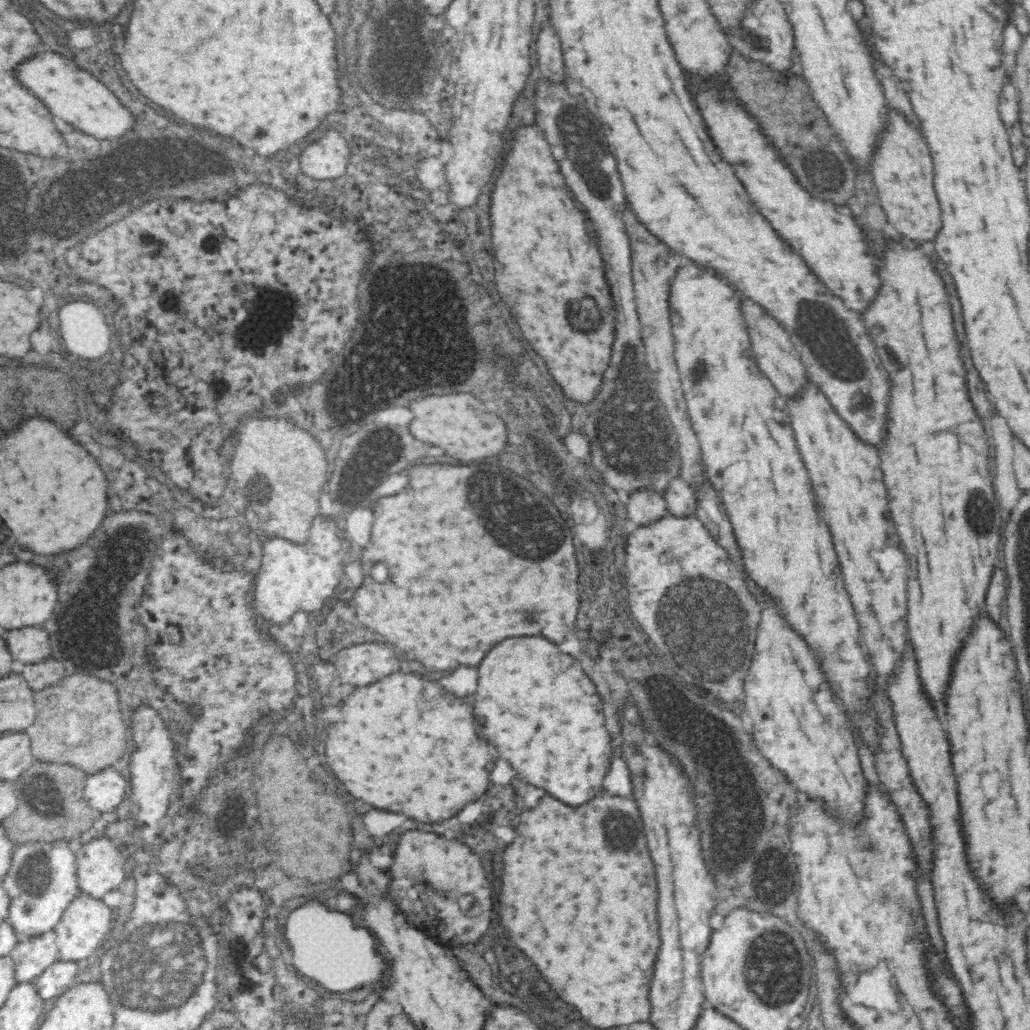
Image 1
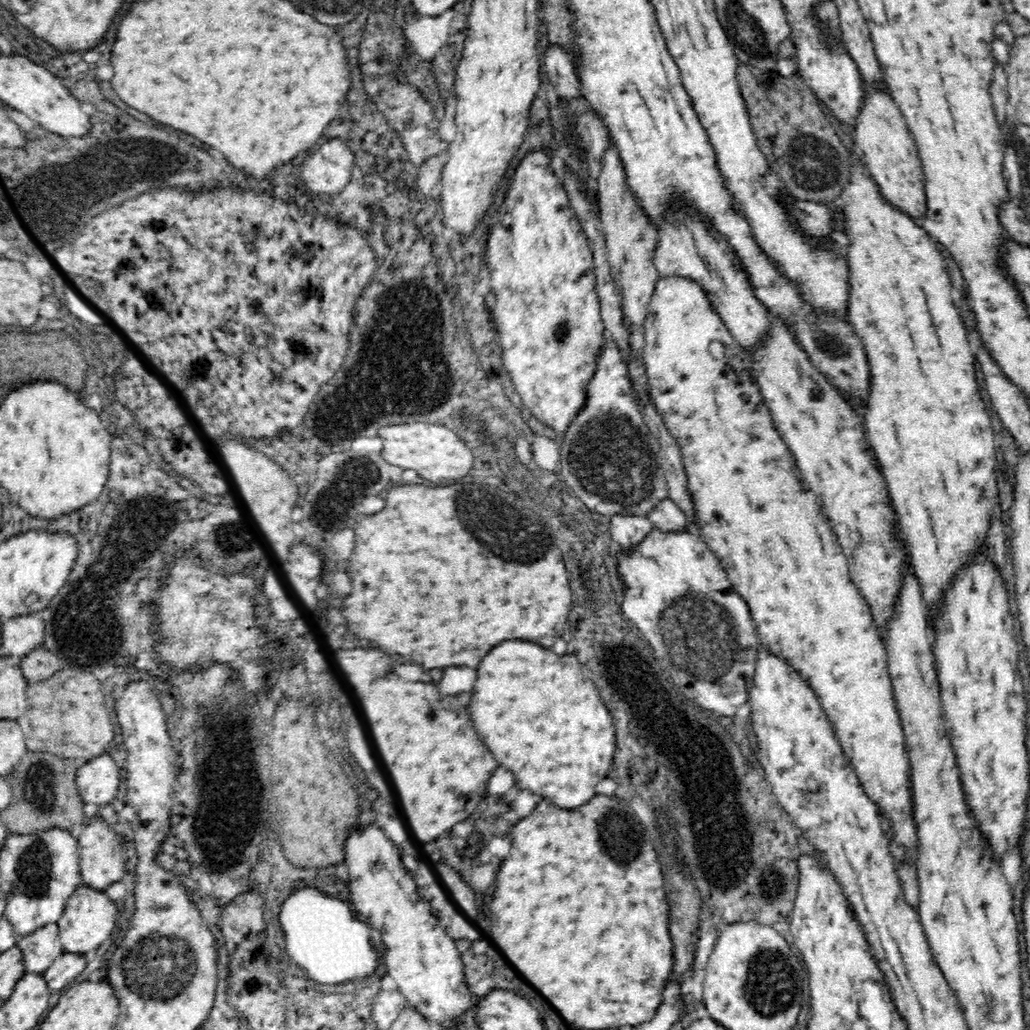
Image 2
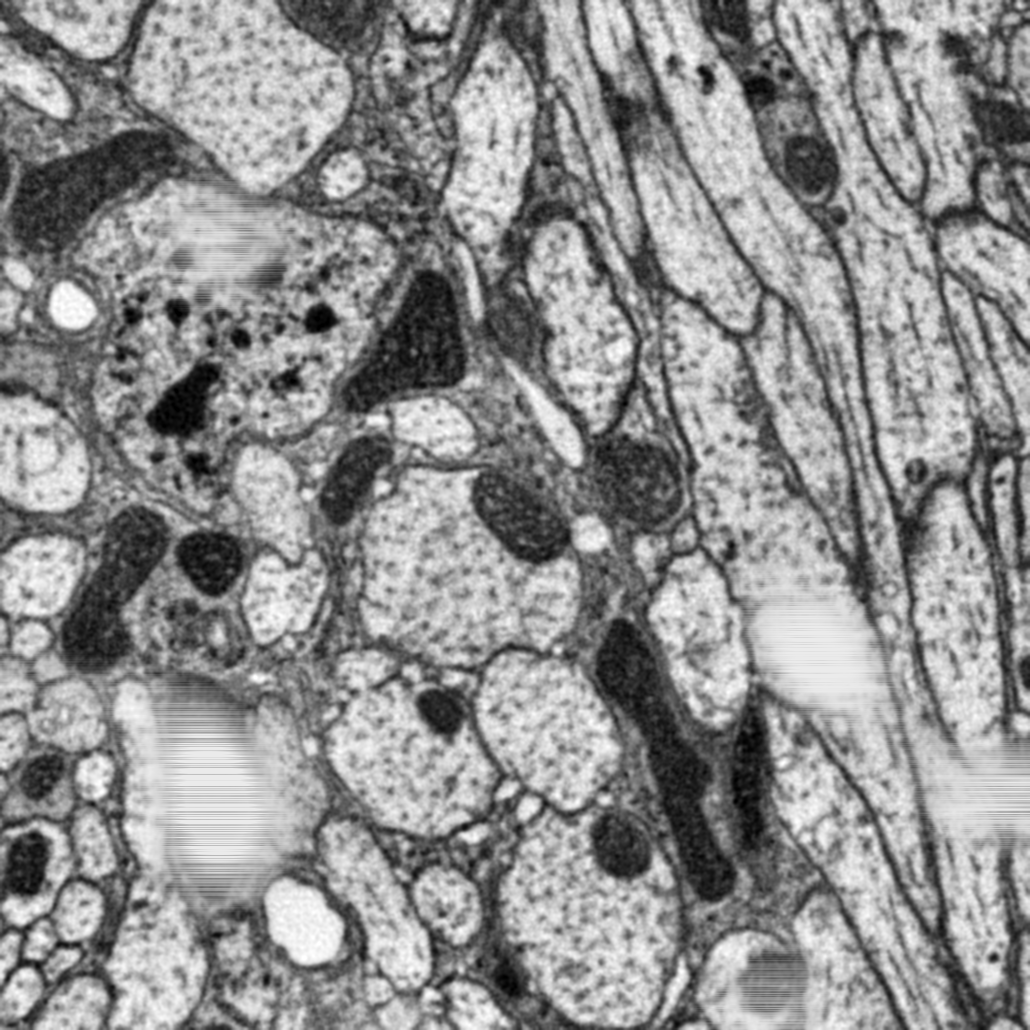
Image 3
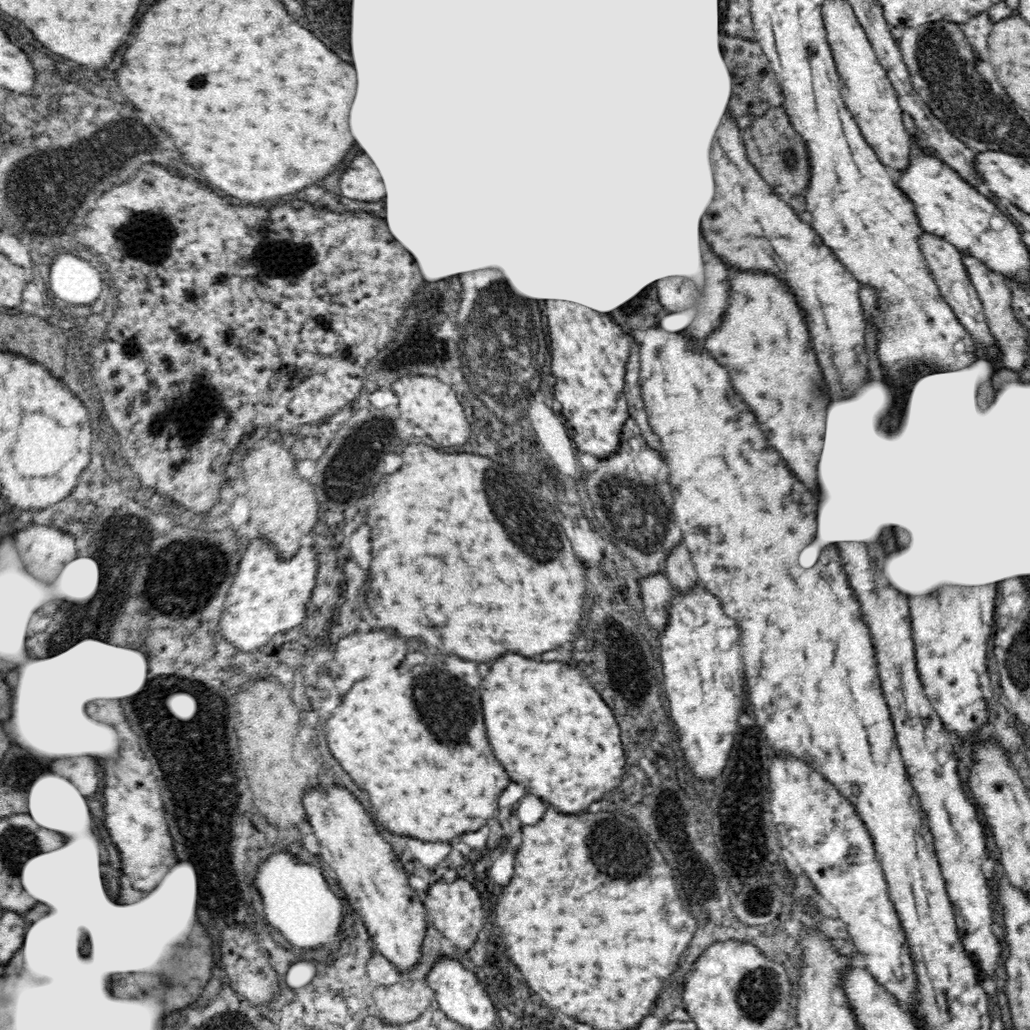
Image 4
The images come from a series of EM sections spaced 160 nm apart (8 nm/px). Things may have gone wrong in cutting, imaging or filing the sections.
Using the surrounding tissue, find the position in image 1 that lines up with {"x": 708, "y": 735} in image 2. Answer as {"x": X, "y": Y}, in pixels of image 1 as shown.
{"x": 709, "y": 735}

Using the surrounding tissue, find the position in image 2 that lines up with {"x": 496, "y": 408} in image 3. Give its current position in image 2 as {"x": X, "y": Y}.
{"x": 474, "y": 430}

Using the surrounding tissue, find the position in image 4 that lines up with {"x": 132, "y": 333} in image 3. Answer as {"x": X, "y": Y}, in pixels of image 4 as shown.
{"x": 146, "y": 318}

